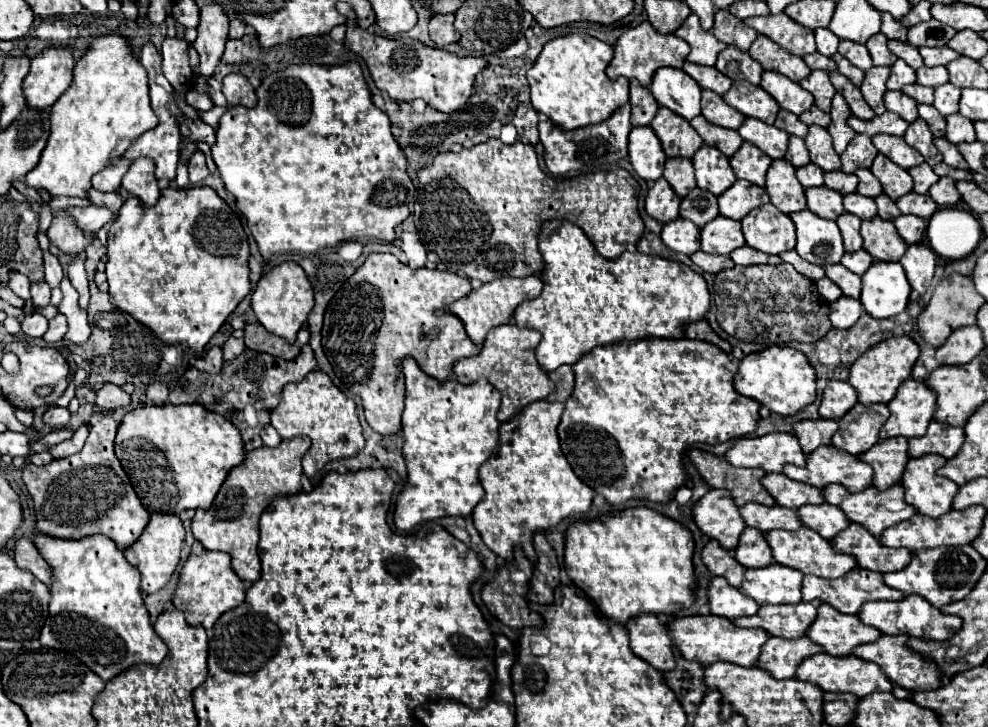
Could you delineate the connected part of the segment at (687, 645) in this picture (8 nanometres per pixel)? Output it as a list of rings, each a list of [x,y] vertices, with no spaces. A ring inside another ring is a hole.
[[[686,616],[674,618],[668,624],[674,646],[686,660],[700,662],[702,666],[710,666],[714,662],[730,662],[738,666],[754,666],[758,660],[758,652],[768,638],[760,628],[736,628],[730,620],[722,616]]]

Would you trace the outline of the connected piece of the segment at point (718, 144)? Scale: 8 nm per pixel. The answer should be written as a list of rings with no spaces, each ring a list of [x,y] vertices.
[[[698,116],[694,118],[692,122],[692,128],[700,134],[700,138],[704,140],[704,144],[712,146],[712,148],[718,148],[724,156],[732,156],[740,144],[742,144],[742,138],[738,136],[736,130],[726,130],[722,126],[716,126],[716,124],[710,124],[708,120],[704,120],[704,116]]]

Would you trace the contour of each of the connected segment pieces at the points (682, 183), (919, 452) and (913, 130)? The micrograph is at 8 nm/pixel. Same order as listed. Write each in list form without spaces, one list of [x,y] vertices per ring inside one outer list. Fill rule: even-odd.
[[[668,158],[664,168],[664,178],[672,184],[674,192],[680,198],[684,198],[696,186],[694,168],[688,158]]]
[[[930,422],[926,436],[918,440],[908,440],[908,454],[910,458],[918,458],[924,454],[940,454],[944,458],[952,458],[958,448],[964,444],[964,430]]]
[[[918,118],[916,122],[912,122],[908,126],[906,134],[904,134],[904,140],[906,140],[908,146],[916,148],[930,166],[936,166],[936,164],[942,162],[942,154],[934,146],[934,136],[932,136],[932,132],[930,132],[930,128],[928,128],[928,124],[924,120]]]

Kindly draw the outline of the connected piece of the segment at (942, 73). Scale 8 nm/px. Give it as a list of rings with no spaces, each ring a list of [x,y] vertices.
[[[922,66],[916,70],[918,74],[918,84],[922,86],[940,86],[940,84],[946,84],[948,82],[948,70],[946,66],[934,66],[934,68],[928,68],[928,66]]]

